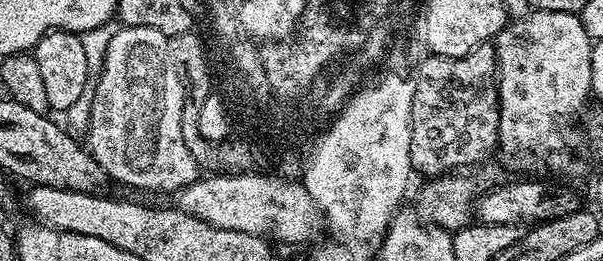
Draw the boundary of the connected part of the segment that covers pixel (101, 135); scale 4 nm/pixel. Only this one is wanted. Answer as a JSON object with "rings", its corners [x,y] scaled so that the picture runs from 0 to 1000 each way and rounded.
{"rings":[[[217,100],[216,107],[196,103],[196,123],[182,134],[182,172],[177,176],[174,238],[167,261],[166,287],[159,295],[156,387],[151,395],[149,475],[144,494],[144,563],[148,586],[158,605],[158,621],[167,628],[176,678],[182,693],[196,690],[201,705],[216,705],[221,720],[242,720],[247,736],[282,736],[292,743],[312,705],[320,705],[330,682],[330,632],[327,613],[310,575],[310,544],[303,544],[303,391],[307,387],[307,337],[300,326],[300,284],[295,276],[290,238],[284,222],[280,188],[280,142],[270,134],[264,115],[250,115],[250,100]]]}

